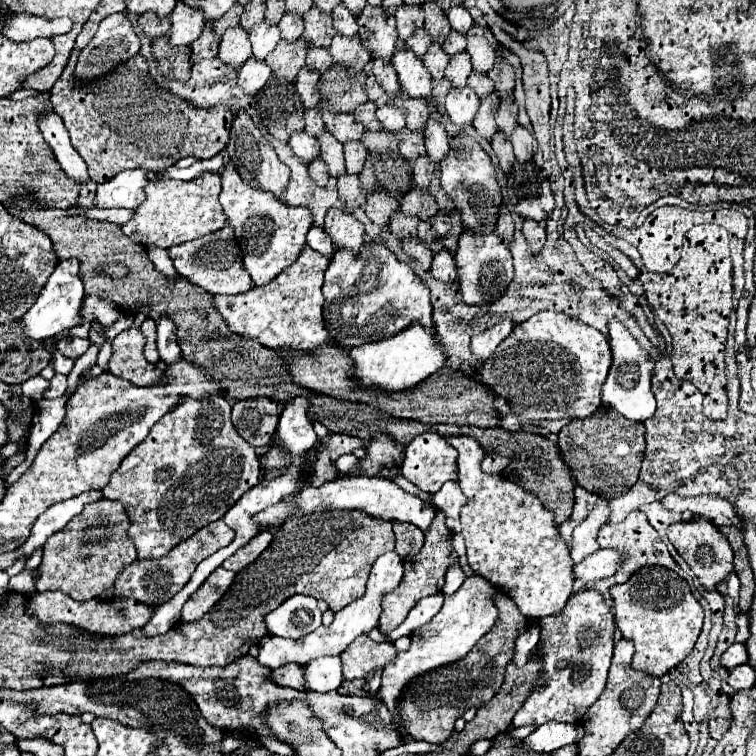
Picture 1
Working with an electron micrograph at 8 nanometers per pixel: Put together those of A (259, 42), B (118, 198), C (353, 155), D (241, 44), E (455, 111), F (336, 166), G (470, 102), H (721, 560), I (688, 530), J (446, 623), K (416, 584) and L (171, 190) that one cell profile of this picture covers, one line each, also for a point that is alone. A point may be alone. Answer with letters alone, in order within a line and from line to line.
A
B
C
D
E G
F
H I
J
K
L

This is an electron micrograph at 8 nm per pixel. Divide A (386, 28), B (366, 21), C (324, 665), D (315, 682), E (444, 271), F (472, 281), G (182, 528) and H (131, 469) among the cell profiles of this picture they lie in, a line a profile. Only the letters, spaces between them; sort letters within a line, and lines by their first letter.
A B
C D
E
F
G H

